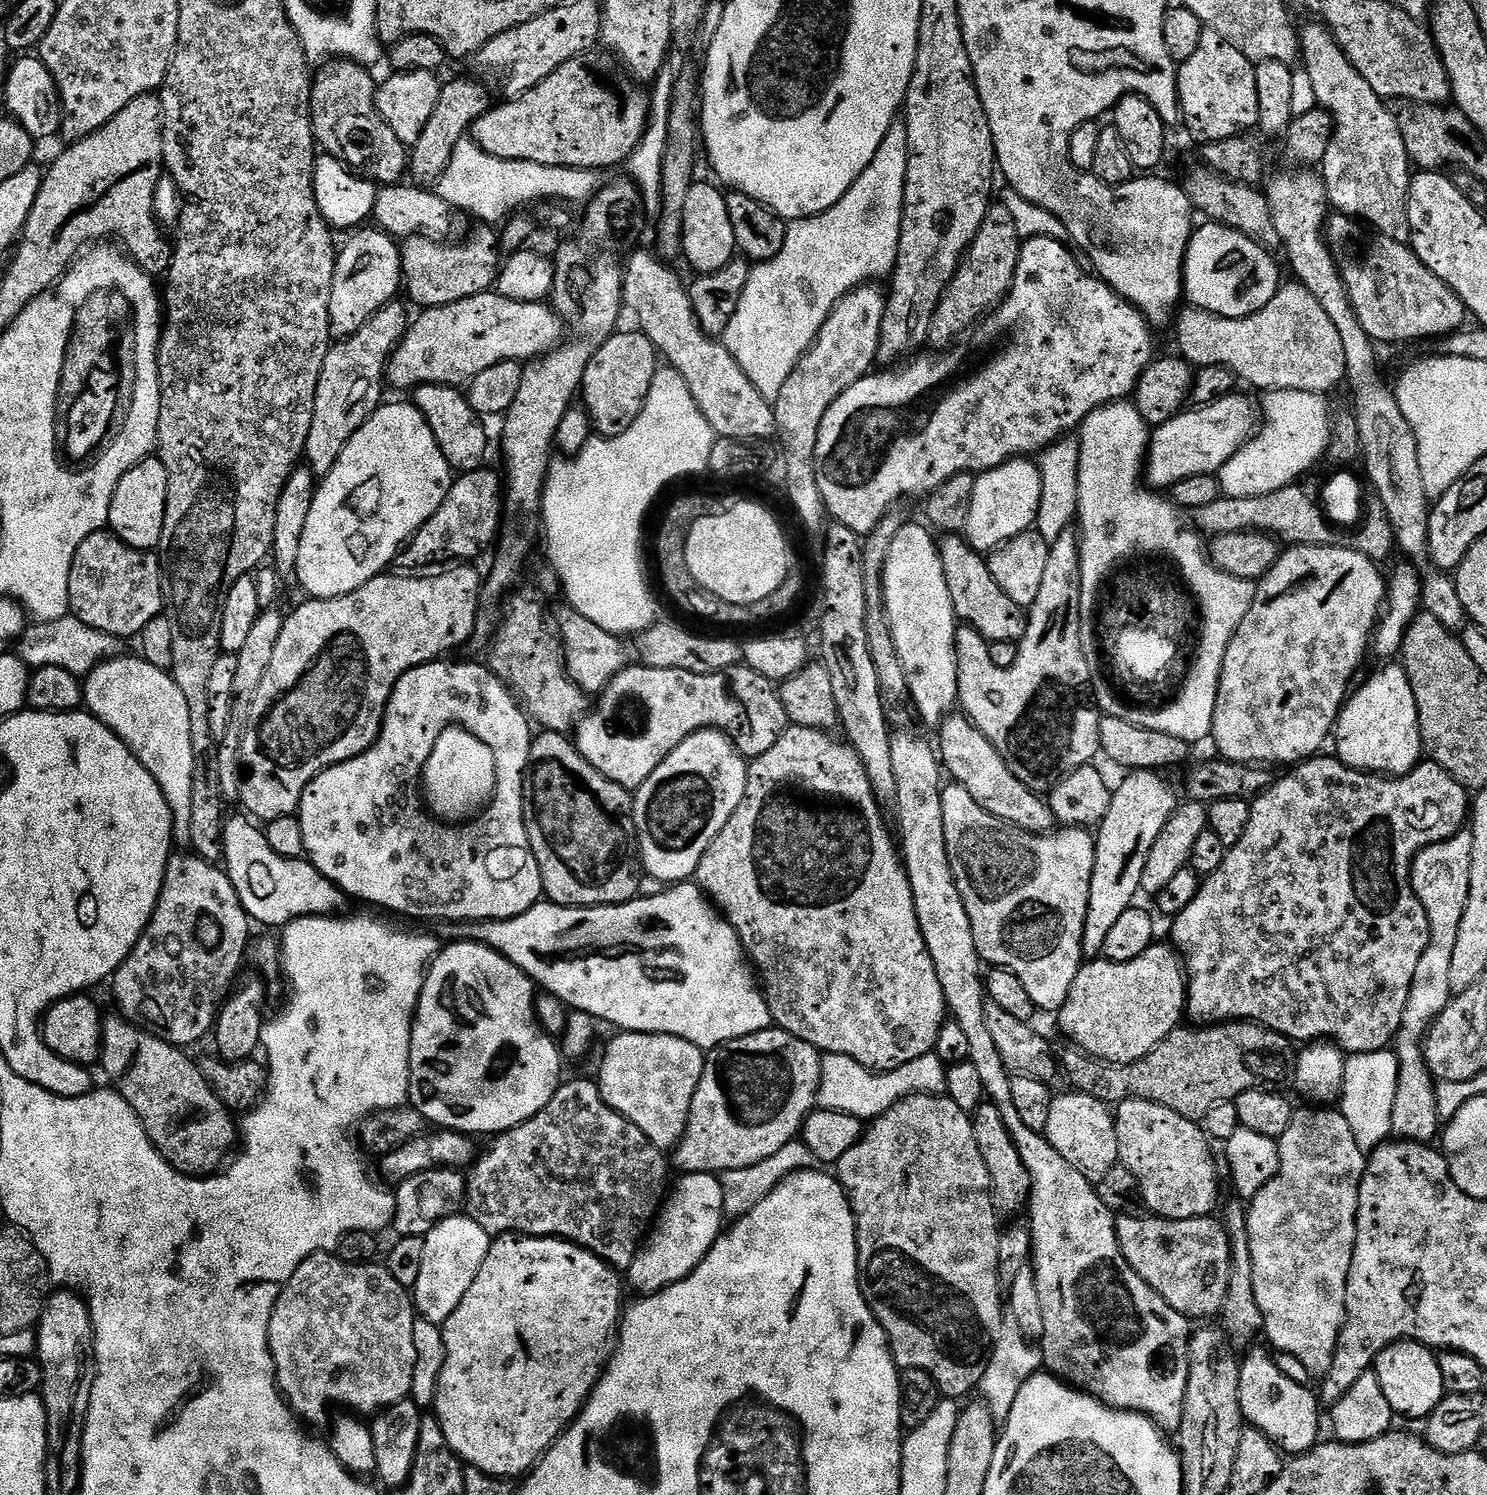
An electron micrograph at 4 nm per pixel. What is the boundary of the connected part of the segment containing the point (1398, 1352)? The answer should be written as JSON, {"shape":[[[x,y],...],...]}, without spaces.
{"shape":[[[1399,1340],[1378,1354],[1374,1365],[1378,1386],[1382,1386],[1382,1394],[1386,1394],[1386,1402],[1390,1402],[1397,1417],[1409,1416],[1412,1420],[1423,1421],[1444,1400],[1442,1370],[1438,1370],[1436,1358],[1433,1349],[1413,1340]]]}

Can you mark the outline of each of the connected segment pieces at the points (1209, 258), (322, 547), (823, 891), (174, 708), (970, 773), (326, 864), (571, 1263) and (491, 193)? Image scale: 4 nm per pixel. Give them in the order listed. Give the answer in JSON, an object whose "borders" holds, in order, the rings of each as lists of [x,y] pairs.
{"borders":[[[[1204,222],[1197,227],[1192,234],[1192,240],[1188,244],[1188,252],[1184,255],[1184,295],[1183,299],[1191,307],[1201,308],[1210,314],[1218,314],[1222,318],[1234,318],[1241,320],[1266,306],[1270,298],[1282,286],[1280,272],[1272,261],[1273,253],[1263,248],[1258,241],[1251,240],[1246,234],[1242,234],[1233,228],[1227,228],[1221,224]]],[[[381,403],[373,416],[356,431],[354,438],[350,438],[350,442],[346,442],[346,450],[342,450],[342,454],[338,454],[338,462],[334,462],[334,470],[330,470],[330,474],[326,474],[319,481],[316,497],[314,498],[314,506],[310,506],[310,514],[306,517],[306,531],[302,533],[302,546],[298,546],[298,562],[294,573],[295,579],[300,579],[301,585],[299,584],[299,587],[309,597],[317,600],[329,600],[330,598],[345,596],[362,586],[366,586],[366,582],[370,582],[375,576],[381,575],[387,569],[384,567],[391,560],[393,563],[399,557],[402,549],[411,540],[414,533],[436,513],[438,506],[442,506],[442,502],[450,490],[454,479],[452,467],[446,462],[446,454],[442,454],[442,450],[434,438],[434,430],[430,430],[424,415],[420,413],[415,403],[388,403]]],[[[790,726],[782,738],[766,750],[766,754],[755,757],[748,765],[746,794],[742,794],[738,810],[730,814],[730,822],[722,826],[718,838],[714,838],[706,854],[702,854],[694,880],[704,889],[705,896],[724,913],[730,926],[734,926],[762,981],[763,994],[768,999],[775,1027],[794,1034],[794,1038],[802,1038],[802,1042],[810,1042],[810,1046],[822,1054],[845,1055],[874,1073],[893,1072],[906,1066],[906,1062],[914,1062],[914,1058],[927,1056],[935,1049],[938,1030],[942,1030],[949,1015],[948,1003],[942,994],[942,982],[938,982],[938,970],[934,970],[934,958],[930,958],[930,950],[918,926],[914,894],[910,890],[910,878],[904,869],[897,841],[884,825],[884,816],[880,813],[883,812],[882,806],[876,800],[870,778],[866,778],[866,766],[862,766],[852,745],[840,740],[818,728]]],[[[121,654],[100,664],[83,681],[87,711],[101,720],[150,770],[166,798],[172,815],[172,835],[177,845],[191,845],[190,814],[194,795],[194,746],[190,744],[190,709],[171,675],[150,666],[139,655]]],[[[950,714],[938,729],[940,744],[938,740],[938,755],[942,761],[945,773],[952,775],[955,783],[961,784],[994,818],[998,818],[1003,824],[1013,824],[1015,828],[1021,828],[1024,832],[1033,832],[1036,836],[1043,836],[1057,827],[1056,815],[1048,805],[1047,799],[1041,798],[1037,793],[1029,790],[1006,766],[1006,762],[998,750],[982,734],[967,716],[963,714]]],[[[441,658],[431,664],[423,664],[406,674],[394,686],[380,737],[361,756],[341,764],[330,766],[306,786],[300,799],[300,825],[307,859],[330,882],[340,887],[345,897],[377,904],[388,912],[409,916],[412,920],[444,920],[443,922],[483,922],[485,920],[509,920],[535,904],[544,896],[544,883],[538,862],[528,841],[524,821],[524,774],[528,770],[528,755],[534,739],[533,725],[525,709],[518,703],[507,684],[492,673],[492,669],[480,664],[447,664]]],[[[509,1234],[495,1237],[486,1254],[486,1262],[482,1262],[482,1270],[478,1270],[478,1278],[462,1294],[462,1302],[458,1302],[458,1310],[446,1318],[442,1325],[446,1342],[446,1362],[442,1366],[442,1374],[436,1391],[434,1415],[442,1426],[442,1434],[446,1434],[446,1442],[450,1442],[450,1450],[459,1456],[469,1468],[477,1468],[491,1476],[501,1478],[523,1478],[536,1467],[536,1464],[550,1450],[552,1443],[572,1425],[596,1389],[596,1384],[609,1360],[612,1359],[618,1343],[618,1333],[622,1319],[620,1299],[624,1292],[620,1289],[617,1269],[611,1268],[607,1262],[598,1259],[595,1254],[585,1248],[579,1248],[568,1240],[558,1240],[550,1236],[521,1236]]],[[[465,138],[458,142],[458,146],[454,146],[454,154],[450,158],[450,164],[446,166],[442,178],[436,181],[434,191],[457,213],[465,212],[468,216],[474,216],[478,219],[476,221],[484,226],[500,226],[517,210],[523,209],[520,208],[523,204],[532,204],[535,200],[556,200],[552,202],[564,202],[560,200],[587,202],[591,200],[598,191],[596,176],[595,171],[582,168],[551,168],[534,162],[494,158],[494,154],[486,154],[486,150],[482,150],[482,146],[478,146],[470,138]]]]}

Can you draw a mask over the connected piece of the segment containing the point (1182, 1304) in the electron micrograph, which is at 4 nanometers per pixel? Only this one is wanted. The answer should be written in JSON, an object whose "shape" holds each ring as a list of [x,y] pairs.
{"shape":[[[1116,1216],[1116,1237],[1118,1246],[1130,1262],[1134,1274],[1153,1288],[1178,1314],[1187,1316],[1189,1321],[1204,1322],[1207,1316],[1219,1317],[1226,1302],[1226,1286],[1230,1286],[1230,1266],[1232,1265],[1232,1243],[1228,1241],[1228,1229],[1219,1219],[1199,1216],[1189,1220],[1163,1220],[1160,1216]]]}

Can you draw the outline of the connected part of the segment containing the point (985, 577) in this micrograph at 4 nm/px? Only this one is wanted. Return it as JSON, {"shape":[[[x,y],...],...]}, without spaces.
{"shape":[[[944,534],[938,547],[942,558],[942,574],[946,574],[946,586],[950,590],[950,602],[954,602],[954,614],[961,625],[973,628],[989,644],[1010,642],[1016,644],[1026,634],[1027,611],[1013,602],[994,582],[987,559],[975,552],[960,534]]]}

